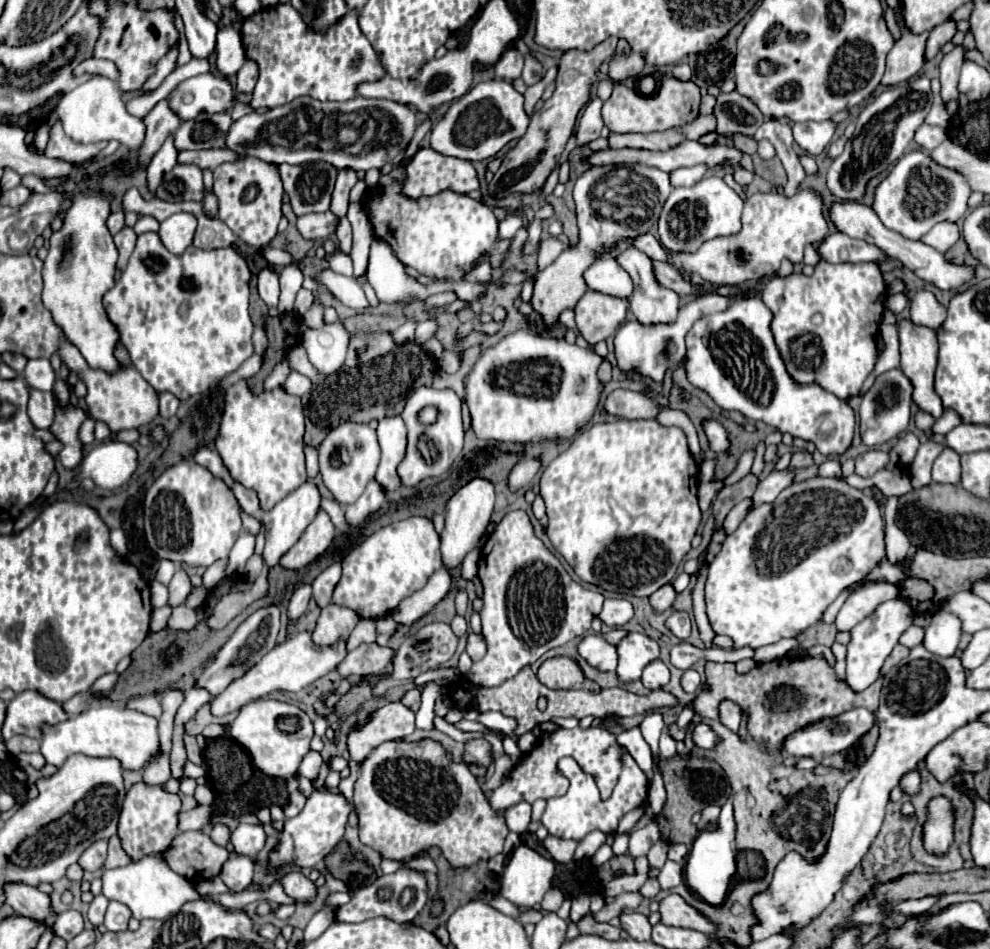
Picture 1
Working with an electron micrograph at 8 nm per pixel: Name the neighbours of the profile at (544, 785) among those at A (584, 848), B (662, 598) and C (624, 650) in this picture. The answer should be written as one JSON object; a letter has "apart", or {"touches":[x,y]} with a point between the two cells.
{"A":"apart","B":"apart","C":"apart"}

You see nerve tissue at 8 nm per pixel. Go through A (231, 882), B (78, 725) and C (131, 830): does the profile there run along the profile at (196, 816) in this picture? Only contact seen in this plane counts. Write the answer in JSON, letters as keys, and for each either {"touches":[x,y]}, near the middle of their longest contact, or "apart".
{"A":"apart","B":"apart","C":{"touches":[177,822]}}

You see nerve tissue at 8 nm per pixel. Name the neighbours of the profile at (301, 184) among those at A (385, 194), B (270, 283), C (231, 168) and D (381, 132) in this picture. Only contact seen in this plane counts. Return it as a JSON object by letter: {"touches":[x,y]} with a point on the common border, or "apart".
{"A":"apart","B":"apart","C":{"touches":[280,178]},"D":{"touches":[311,161]}}

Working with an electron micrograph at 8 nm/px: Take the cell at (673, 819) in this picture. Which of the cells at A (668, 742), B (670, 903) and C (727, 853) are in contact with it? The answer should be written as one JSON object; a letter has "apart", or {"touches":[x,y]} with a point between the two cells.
{"A":{"touches":[668,756]},"B":"apart","C":{"touches":[694,839]}}

